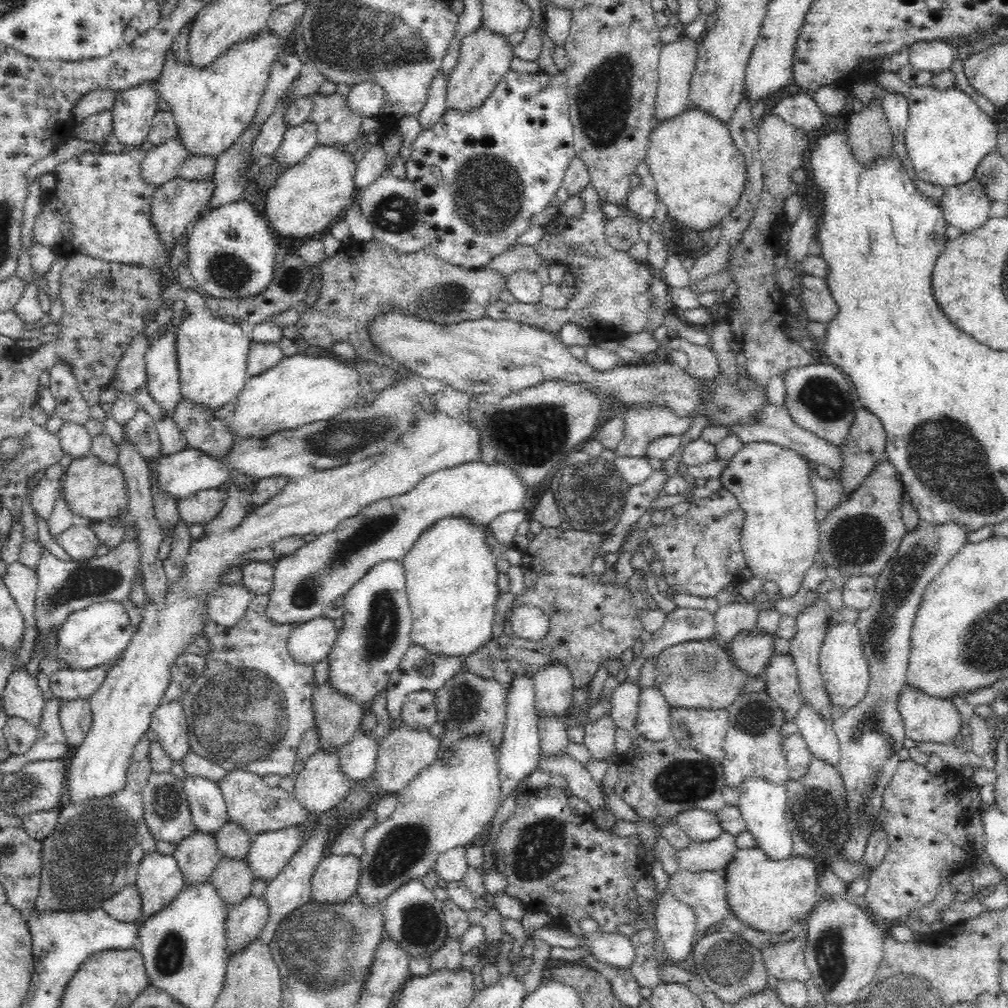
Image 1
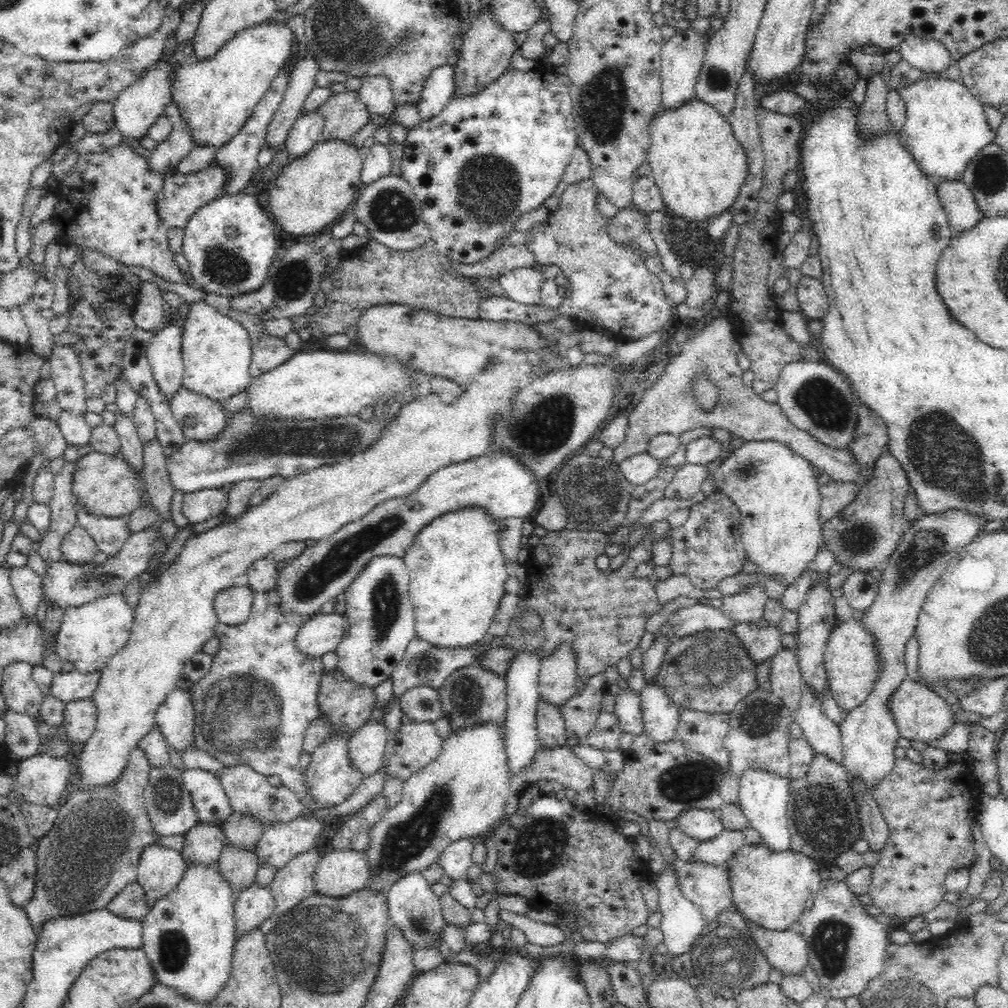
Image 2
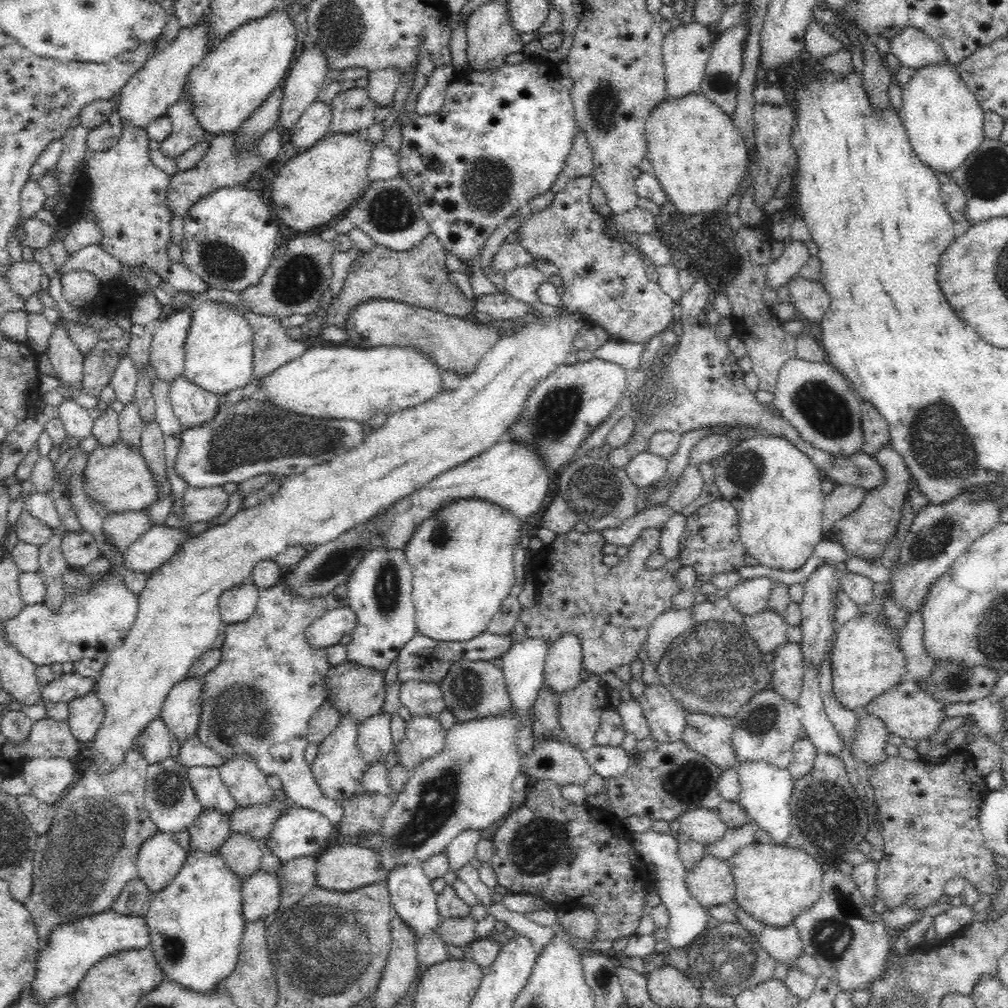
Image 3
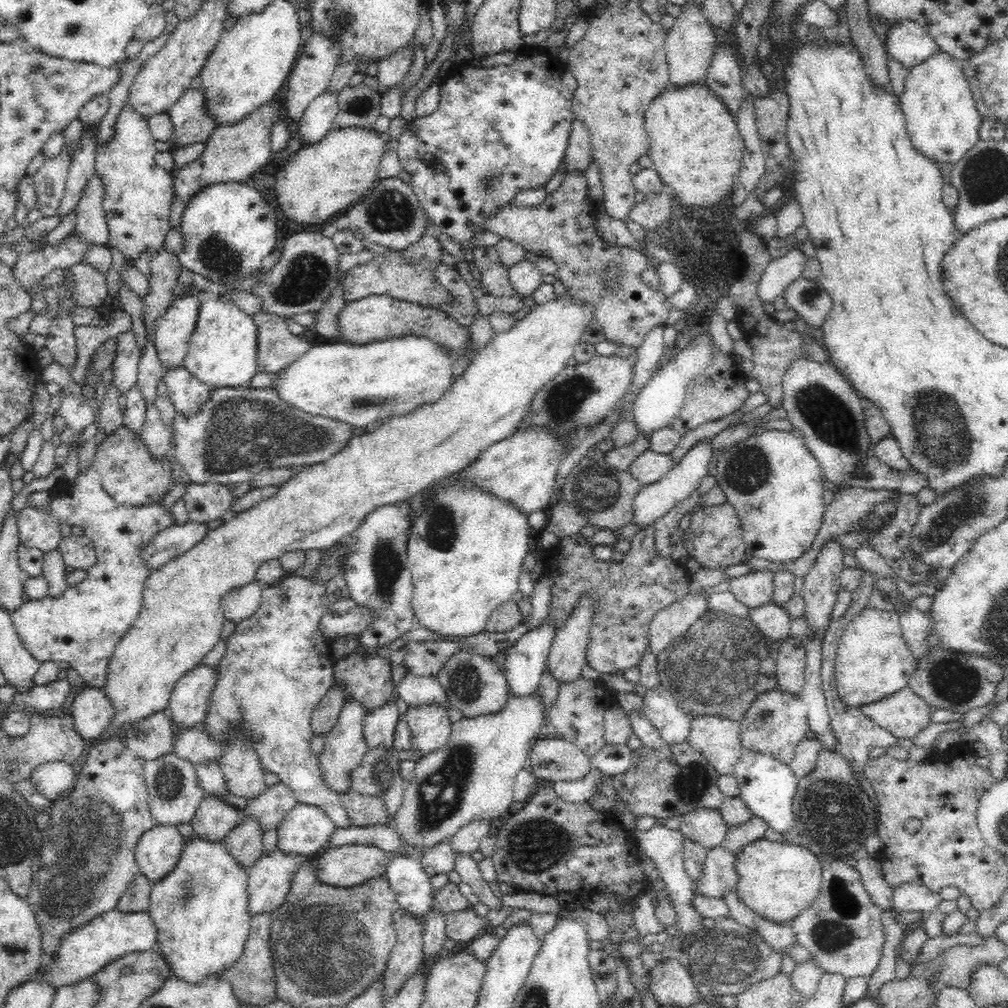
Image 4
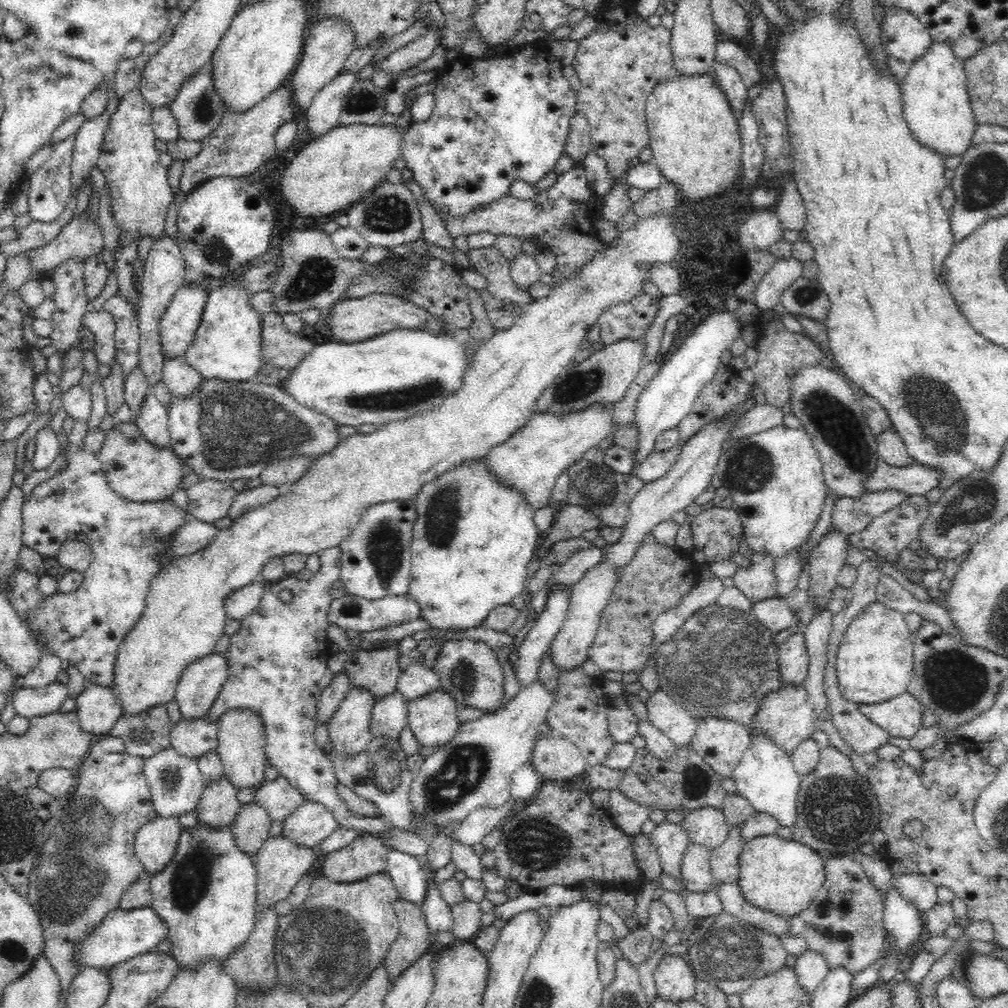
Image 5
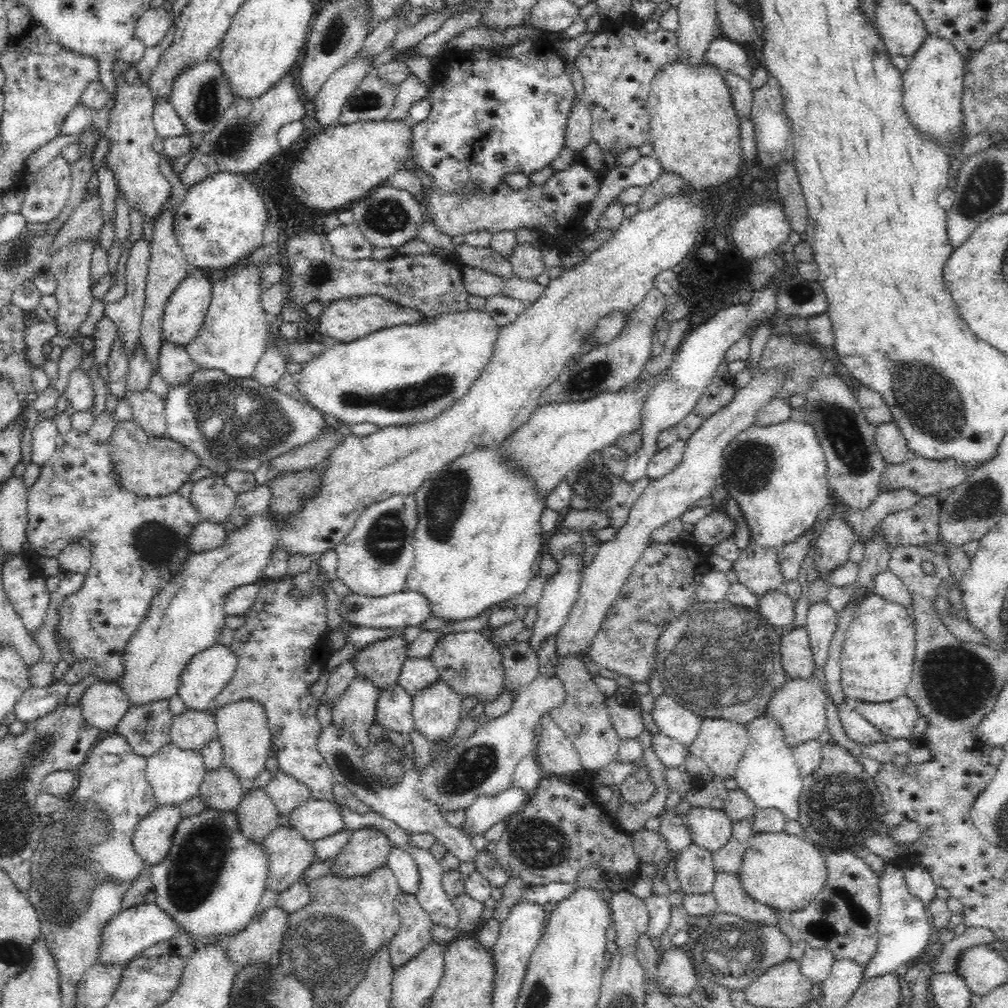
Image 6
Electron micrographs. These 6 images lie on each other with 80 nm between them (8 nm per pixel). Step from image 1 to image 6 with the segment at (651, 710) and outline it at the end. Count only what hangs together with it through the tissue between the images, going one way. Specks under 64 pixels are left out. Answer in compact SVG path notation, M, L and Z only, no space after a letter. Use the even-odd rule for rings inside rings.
M665 692L655 698L651 715L661 734L688 747L696 740L702 728L703 718L698 713L682 706Z

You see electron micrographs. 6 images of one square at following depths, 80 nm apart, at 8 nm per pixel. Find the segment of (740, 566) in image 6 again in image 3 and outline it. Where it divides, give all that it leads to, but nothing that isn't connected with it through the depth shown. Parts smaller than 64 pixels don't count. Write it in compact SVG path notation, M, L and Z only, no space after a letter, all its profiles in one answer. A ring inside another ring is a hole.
M755 577L753 580L740 580L733 588L728 589L727 598L732 606L744 616L760 614L769 608L773 582L770 577Z

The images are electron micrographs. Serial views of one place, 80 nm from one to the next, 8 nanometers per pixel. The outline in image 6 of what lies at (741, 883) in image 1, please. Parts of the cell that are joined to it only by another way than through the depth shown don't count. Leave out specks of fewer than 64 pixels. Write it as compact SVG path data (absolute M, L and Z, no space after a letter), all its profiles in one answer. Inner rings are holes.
M756 832L750 839L740 872L744 890L754 900L785 913L808 906L827 881L825 858L818 847L801 835Z

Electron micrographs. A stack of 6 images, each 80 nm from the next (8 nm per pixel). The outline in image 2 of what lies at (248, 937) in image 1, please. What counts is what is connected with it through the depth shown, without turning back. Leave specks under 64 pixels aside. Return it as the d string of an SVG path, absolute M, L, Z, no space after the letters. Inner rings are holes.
M254 880L242 892L235 896L234 918L238 938L259 928L264 920L269 919L275 911L274 895L271 884L260 886Z

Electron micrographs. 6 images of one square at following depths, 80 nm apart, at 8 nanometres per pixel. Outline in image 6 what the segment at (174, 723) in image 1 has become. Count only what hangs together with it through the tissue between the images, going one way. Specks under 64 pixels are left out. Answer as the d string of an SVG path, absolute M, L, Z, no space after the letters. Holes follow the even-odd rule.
M214 642L214 646L197 652L187 662L186 668L182 670L177 693L190 710L208 709L210 702L216 698L217 694L230 682L238 666L238 655L231 649L231 645Z

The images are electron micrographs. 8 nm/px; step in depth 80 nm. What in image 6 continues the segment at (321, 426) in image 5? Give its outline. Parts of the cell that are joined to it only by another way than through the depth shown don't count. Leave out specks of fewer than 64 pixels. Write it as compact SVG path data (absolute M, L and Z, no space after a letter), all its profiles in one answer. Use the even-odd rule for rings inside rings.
M197 366L184 382L169 386L163 401L167 436L194 451L202 460L202 467L214 470L216 475L223 477L230 470L255 473L262 462L276 459L285 452L306 445L327 426L318 409L301 404L290 395L279 392L274 386L262 386L253 377L234 378L223 370L203 366Z

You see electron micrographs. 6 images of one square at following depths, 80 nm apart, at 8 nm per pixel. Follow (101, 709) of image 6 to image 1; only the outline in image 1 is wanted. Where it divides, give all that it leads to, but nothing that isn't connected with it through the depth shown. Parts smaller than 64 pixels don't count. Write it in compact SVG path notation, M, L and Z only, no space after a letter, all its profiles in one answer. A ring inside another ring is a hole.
M88 699L61 701L60 720L62 731L69 746L77 747L86 740L93 721L91 704Z

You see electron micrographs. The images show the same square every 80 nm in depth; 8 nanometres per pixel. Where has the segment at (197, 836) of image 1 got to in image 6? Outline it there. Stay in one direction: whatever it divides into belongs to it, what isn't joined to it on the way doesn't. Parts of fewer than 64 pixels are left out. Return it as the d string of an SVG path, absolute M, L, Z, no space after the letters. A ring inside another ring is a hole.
M225 764L216 770L208 770L199 786L205 806L215 810L236 810L244 792L240 778Z

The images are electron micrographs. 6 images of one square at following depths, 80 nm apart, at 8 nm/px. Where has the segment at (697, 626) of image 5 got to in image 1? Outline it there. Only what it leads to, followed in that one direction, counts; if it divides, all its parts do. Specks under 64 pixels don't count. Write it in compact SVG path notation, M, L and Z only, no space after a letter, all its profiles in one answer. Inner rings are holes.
M717 638L688 640L668 646L657 655L655 687L674 708L726 709L744 692L748 676L735 666L731 658L731 643L722 644Z

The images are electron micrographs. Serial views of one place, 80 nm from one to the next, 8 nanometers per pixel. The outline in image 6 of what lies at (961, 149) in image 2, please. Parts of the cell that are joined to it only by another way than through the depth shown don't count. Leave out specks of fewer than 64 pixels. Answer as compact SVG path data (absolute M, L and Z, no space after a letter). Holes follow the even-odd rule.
M927 32L924 43L912 54L903 78L903 106L908 119L922 134L929 134L943 148L956 140L962 123L962 84L964 82L964 58L946 38Z

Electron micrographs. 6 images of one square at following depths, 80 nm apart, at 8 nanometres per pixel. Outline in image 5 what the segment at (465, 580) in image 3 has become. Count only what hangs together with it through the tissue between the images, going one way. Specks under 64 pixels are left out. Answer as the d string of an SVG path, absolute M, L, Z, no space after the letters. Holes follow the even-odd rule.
M486 457L464 462L454 469L447 470L439 478L428 482L421 487L420 492L415 497L415 506L417 509L417 520L414 524L412 542L411 542L411 582L409 585L409 594L416 599L419 608L421 608L421 616L430 623L433 628L439 630L466 630L466 628L474 628L486 618L486 615L495 606L510 603L516 596L522 595L526 591L528 578L528 563L532 558L536 558L537 550L543 539L543 534L538 530L534 517L536 509L530 505L524 497L524 493L520 493L518 489L504 485L490 467Z

